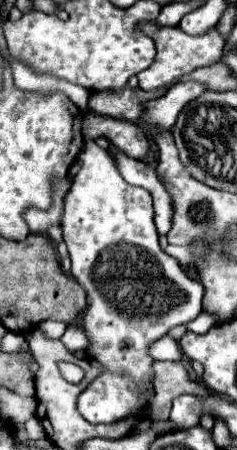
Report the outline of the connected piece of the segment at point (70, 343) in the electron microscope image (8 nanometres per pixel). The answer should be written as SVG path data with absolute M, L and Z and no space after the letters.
M77 325L73 327L67 327L67 331L63 333L61 337L63 345L69 349L69 351L79 351L79 349L85 349L87 347L87 337L85 337L85 331Z

